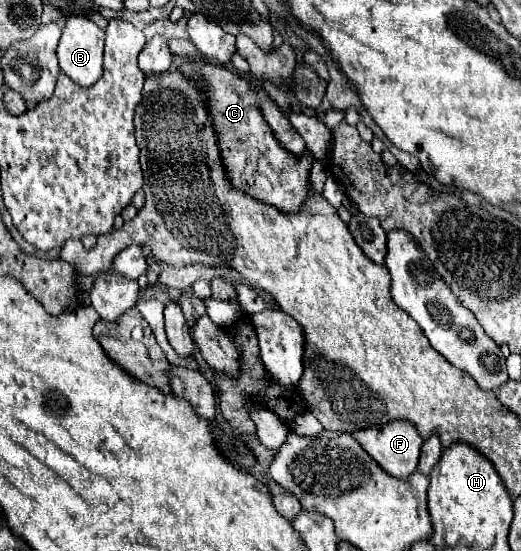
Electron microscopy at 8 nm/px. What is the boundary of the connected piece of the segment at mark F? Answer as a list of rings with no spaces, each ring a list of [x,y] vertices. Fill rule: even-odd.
[[[392,421],[386,427],[370,427],[354,433],[356,441],[368,451],[376,463],[394,477],[408,477],[416,471],[422,437],[412,421]]]

